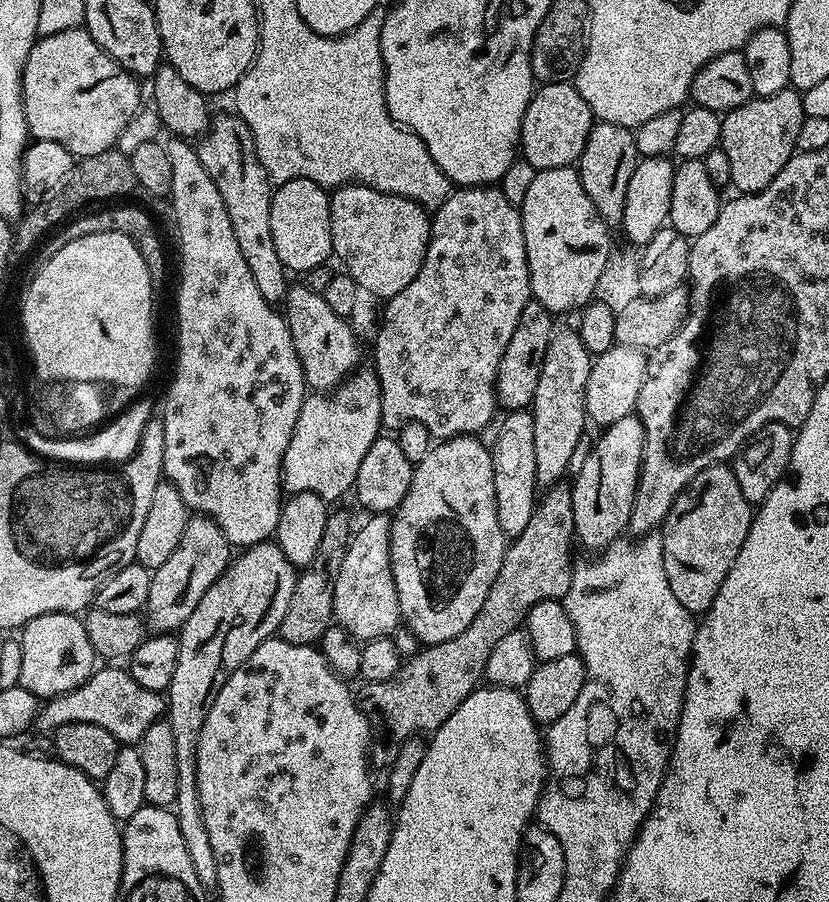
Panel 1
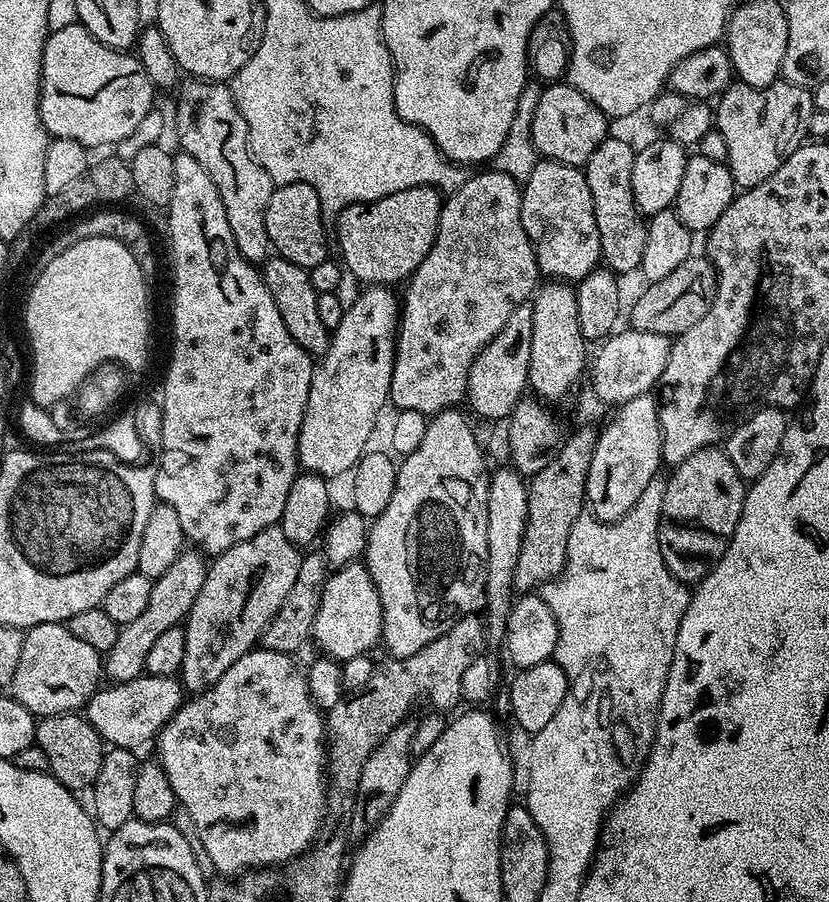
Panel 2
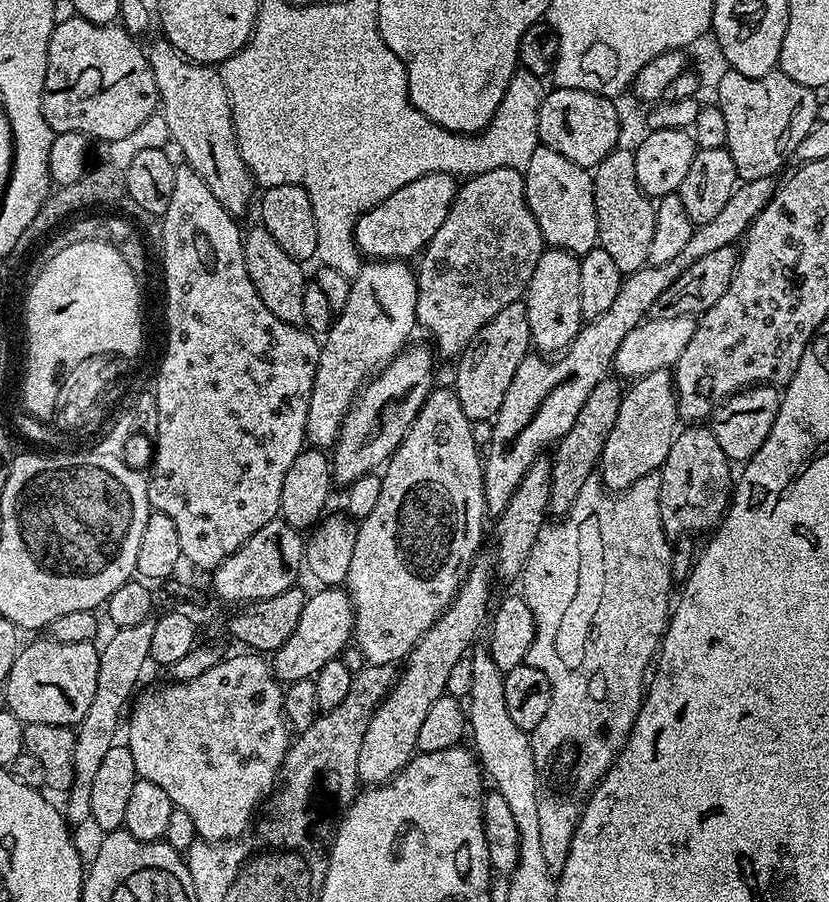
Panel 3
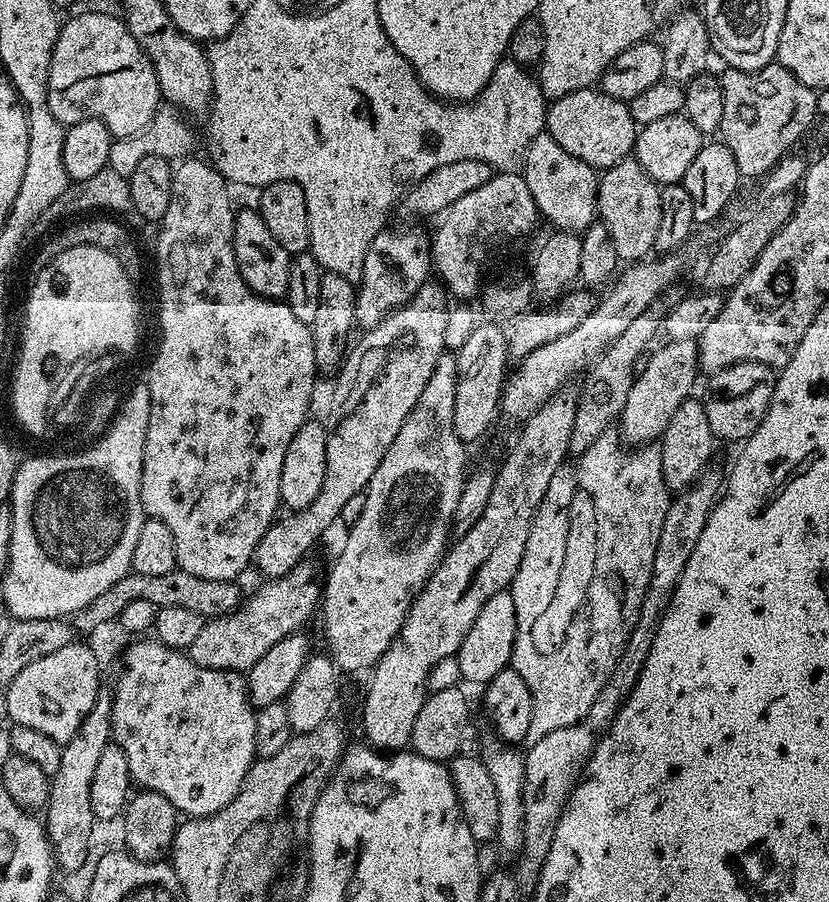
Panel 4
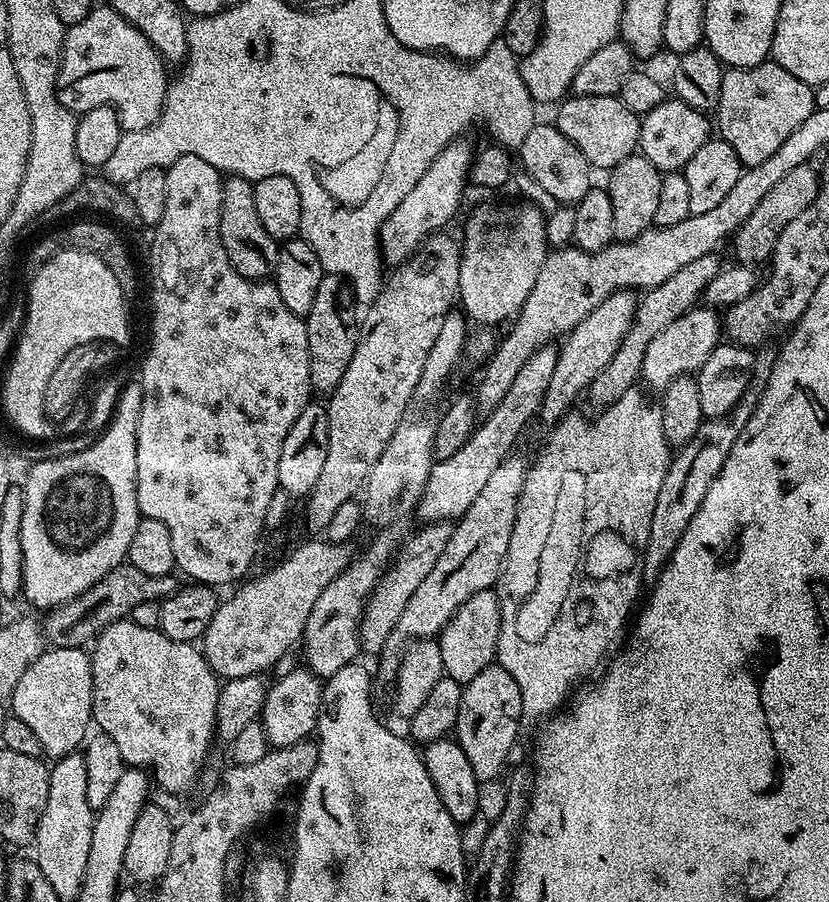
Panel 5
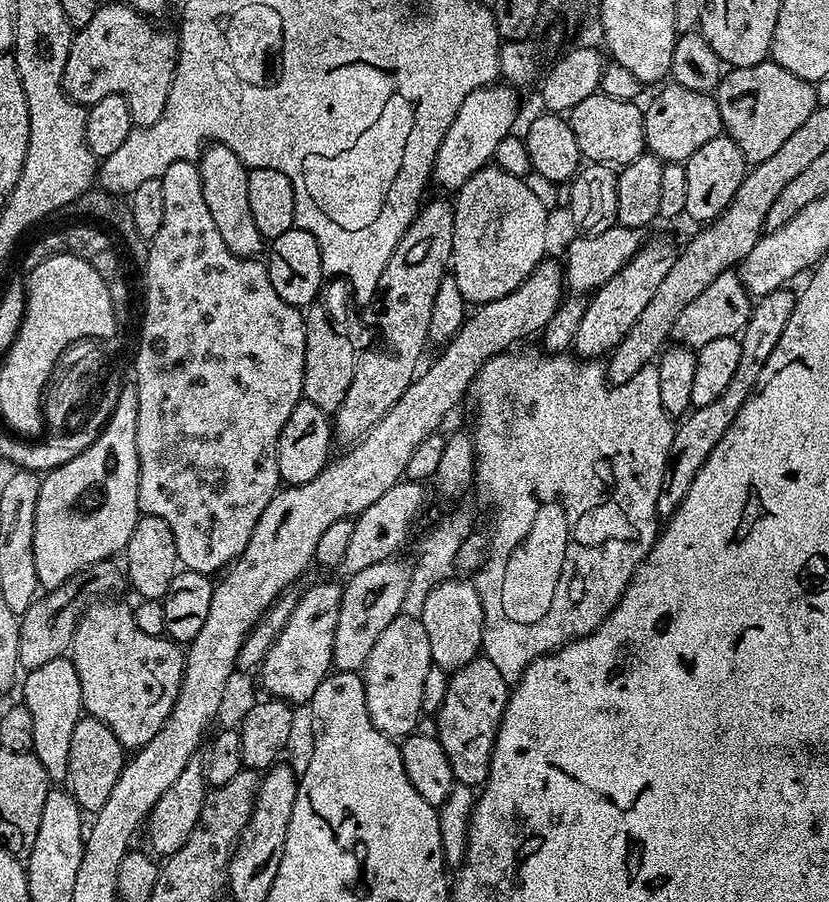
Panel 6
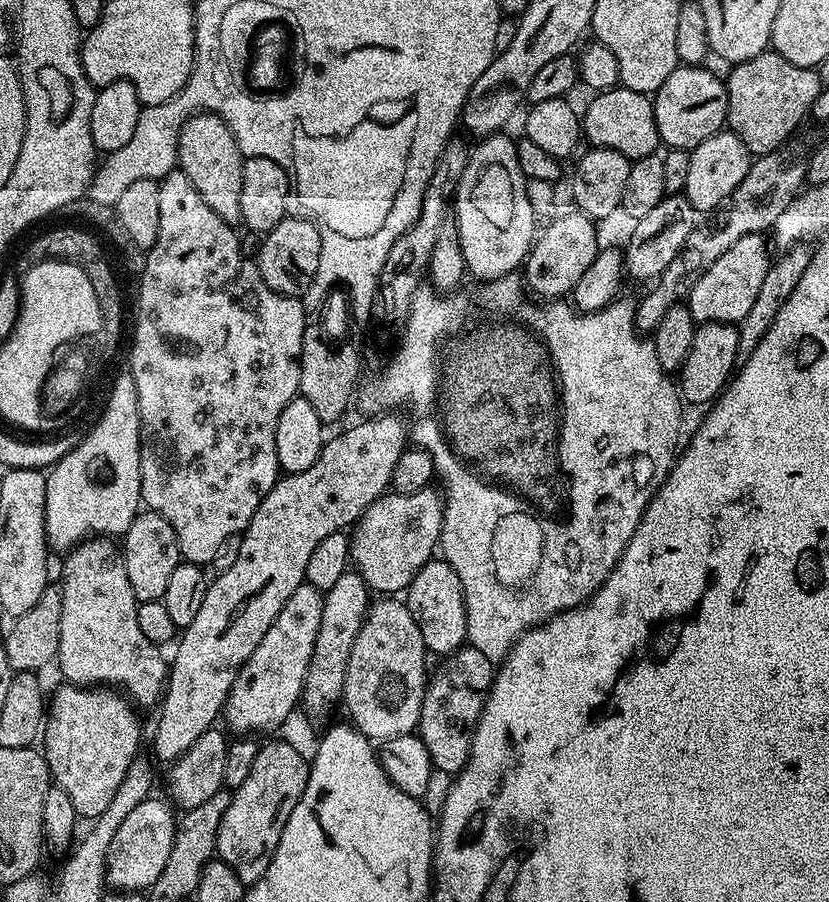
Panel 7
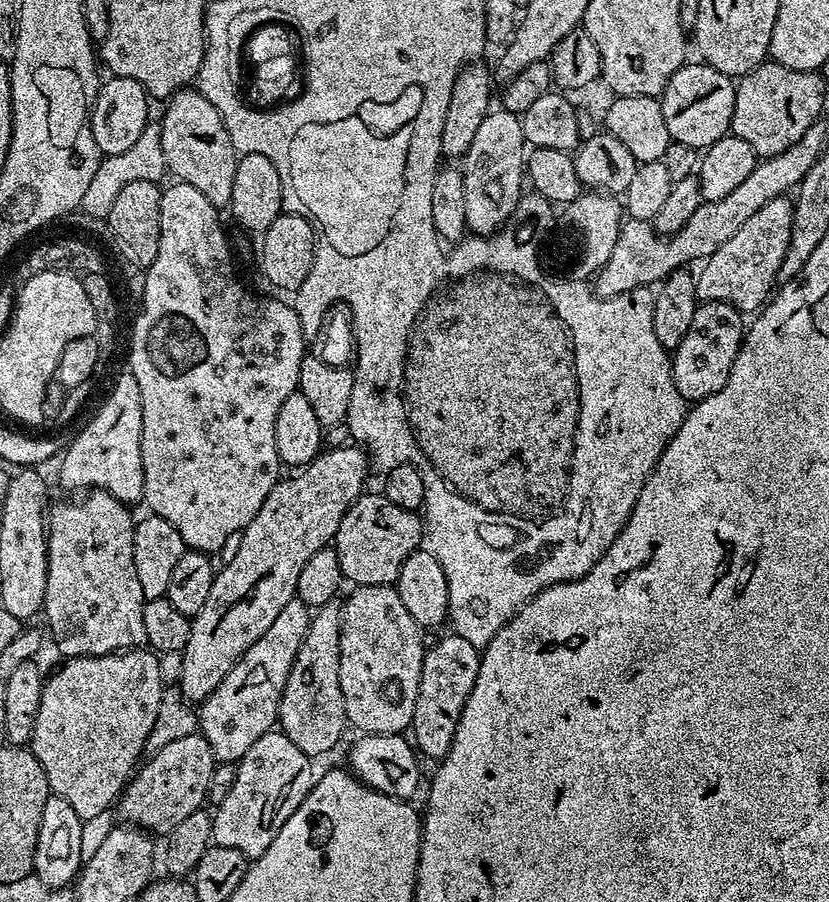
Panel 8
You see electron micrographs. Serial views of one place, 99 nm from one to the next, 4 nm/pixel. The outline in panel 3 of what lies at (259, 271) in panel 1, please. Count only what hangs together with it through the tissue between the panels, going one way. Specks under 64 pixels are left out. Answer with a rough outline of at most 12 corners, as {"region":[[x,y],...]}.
{"region":[[157,38],[146,55],[183,163],[231,216],[253,203],[219,71]]}

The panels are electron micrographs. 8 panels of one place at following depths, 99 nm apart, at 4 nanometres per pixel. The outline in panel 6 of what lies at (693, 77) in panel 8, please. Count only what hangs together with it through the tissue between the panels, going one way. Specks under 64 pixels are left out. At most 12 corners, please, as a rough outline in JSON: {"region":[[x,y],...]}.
{"region":[[675,82],[644,108],[644,142],[687,162],[721,135],[707,92]]}

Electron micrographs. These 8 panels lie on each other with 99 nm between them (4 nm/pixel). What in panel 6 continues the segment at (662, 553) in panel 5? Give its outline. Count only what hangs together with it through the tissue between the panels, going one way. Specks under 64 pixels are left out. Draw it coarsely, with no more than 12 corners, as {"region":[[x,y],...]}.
{"region":[[797,293],[759,297],[739,337],[734,378],[676,424],[656,515],[690,482],[756,390]]}

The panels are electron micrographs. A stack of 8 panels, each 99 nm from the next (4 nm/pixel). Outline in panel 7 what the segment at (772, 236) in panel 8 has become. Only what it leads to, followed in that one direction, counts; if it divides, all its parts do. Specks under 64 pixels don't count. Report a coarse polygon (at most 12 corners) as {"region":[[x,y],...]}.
{"region":[[740,238],[686,297],[700,324],[739,325],[768,273],[769,241]]}

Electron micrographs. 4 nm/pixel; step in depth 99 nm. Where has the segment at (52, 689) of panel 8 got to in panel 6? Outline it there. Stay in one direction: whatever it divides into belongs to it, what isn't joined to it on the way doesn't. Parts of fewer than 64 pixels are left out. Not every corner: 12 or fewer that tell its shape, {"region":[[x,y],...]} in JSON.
{"region":[[101,720],[70,738],[66,781],[78,806],[106,806],[126,749]]}

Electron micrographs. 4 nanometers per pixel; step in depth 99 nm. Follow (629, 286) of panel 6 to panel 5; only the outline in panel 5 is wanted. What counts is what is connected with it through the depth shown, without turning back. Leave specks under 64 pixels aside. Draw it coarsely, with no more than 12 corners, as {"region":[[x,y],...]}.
{"region":[[635,291],[598,302],[559,345],[539,419],[552,426],[606,370]]}

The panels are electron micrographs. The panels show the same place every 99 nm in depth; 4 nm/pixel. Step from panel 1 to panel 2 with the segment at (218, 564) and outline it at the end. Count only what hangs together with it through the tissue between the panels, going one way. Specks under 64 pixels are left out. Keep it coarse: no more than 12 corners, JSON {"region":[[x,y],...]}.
{"region":[[185,550],[152,581],[150,602],[120,628],[102,672],[125,684],[146,654],[187,617],[209,561]]}

